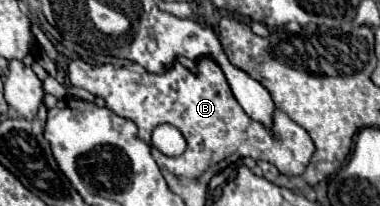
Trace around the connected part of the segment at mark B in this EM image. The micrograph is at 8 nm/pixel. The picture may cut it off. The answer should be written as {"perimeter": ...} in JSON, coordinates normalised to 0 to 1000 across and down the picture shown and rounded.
{"perimeter":[[[529,277],[518,296],[518,354],[487,335],[471,296],[445,316],[445,345],[424,364],[397,364],[387,345],[345,345],[334,325],[282,316],[239,316],[218,286],[182,296],[182,393],[197,422],[218,422],[255,471],[276,481],[276,510],[308,558],[345,578],[366,617],[366,665],[397,704],[397,636],[424,597],[461,607],[487,684],[492,723],[471,762],[439,762],[418,723],[397,714],[397,743],[418,801],[418,820],[439,820],[461,850],[508,869],[529,859],[545,811],[624,752],[624,762],[666,762],[671,782],[703,782],[724,801],[745,850],[792,850],[813,772],[829,733],[824,684],[808,636],[771,597],[745,539],[724,539],[718,636],[734,675],[718,665],[687,597],[655,578],[634,510],[618,490],[603,403],[582,345],[582,325],[555,277]]]}

